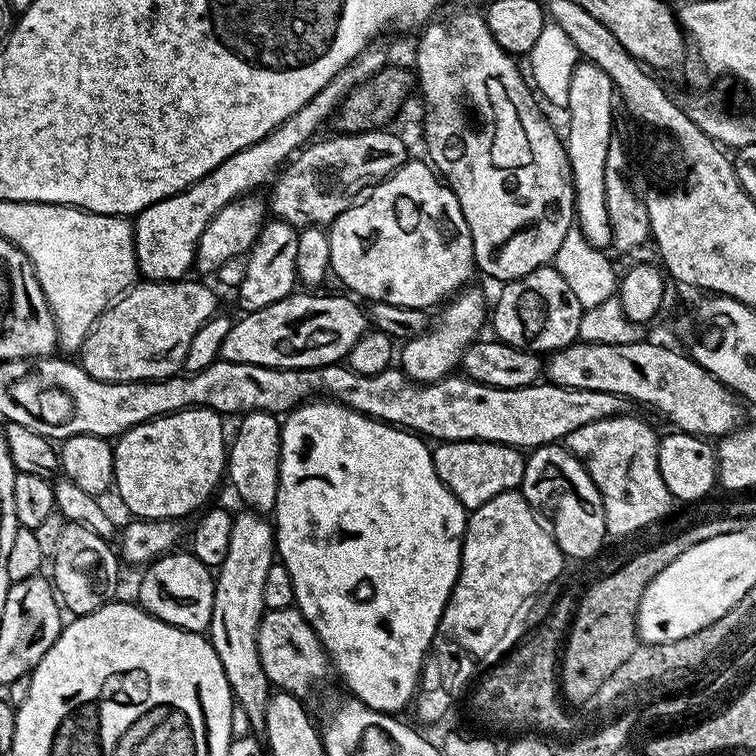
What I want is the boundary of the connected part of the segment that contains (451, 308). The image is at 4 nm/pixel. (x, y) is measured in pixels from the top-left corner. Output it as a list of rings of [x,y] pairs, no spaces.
[[[473,286],[457,291],[439,309],[439,314],[433,319],[429,328],[420,336],[403,341],[398,352],[398,367],[406,373],[415,384],[433,384],[453,375],[459,365],[460,358],[467,348],[481,335],[480,327],[486,324],[486,308],[484,312],[484,296]]]

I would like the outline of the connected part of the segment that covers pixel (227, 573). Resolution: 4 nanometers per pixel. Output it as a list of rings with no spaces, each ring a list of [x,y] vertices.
[[[251,510],[237,511],[232,517],[230,530],[230,550],[226,550],[226,558],[220,563],[214,579],[214,610],[207,635],[212,641],[212,648],[218,654],[218,662],[222,662],[222,670],[226,674],[226,682],[232,691],[235,707],[246,710],[251,731],[263,733],[266,726],[266,706],[274,691],[274,685],[266,678],[266,670],[262,670],[262,658],[258,658],[258,626],[266,611],[262,590],[266,587],[266,573],[277,559],[276,534],[271,523],[268,524],[263,515]]]

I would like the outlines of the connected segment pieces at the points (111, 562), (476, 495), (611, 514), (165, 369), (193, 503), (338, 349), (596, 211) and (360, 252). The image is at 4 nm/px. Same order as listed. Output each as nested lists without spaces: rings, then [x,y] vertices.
[[[65,523],[56,555],[50,560],[50,579],[61,605],[67,611],[69,608],[73,617],[97,612],[103,604],[111,604],[117,599],[122,564],[113,545],[111,548],[108,543],[105,537],[94,534],[94,530],[86,530],[86,526]]]
[[[445,440],[432,448],[436,477],[466,510],[482,506],[503,492],[519,489],[524,477],[525,459],[525,453],[519,448],[485,440]]]
[[[636,414],[611,416],[586,426],[578,426],[566,438],[566,447],[577,456],[598,486],[606,514],[608,536],[628,536],[655,520],[660,520],[674,504],[658,468],[660,436]]]
[[[193,278],[183,280],[158,280],[155,282],[140,282],[128,289],[123,296],[112,301],[108,308],[90,326],[90,334],[86,334],[86,342],[81,346],[78,353],[78,363],[96,380],[106,382],[130,382],[131,380],[164,380],[167,376],[175,376],[184,368],[184,355],[190,350],[190,342],[194,342],[194,334],[209,320],[210,317],[217,315],[216,296],[204,284],[199,284]]]
[[[187,408],[171,412],[169,416],[159,416],[157,420],[139,424],[121,434],[112,449],[114,492],[120,495],[121,502],[132,511],[133,517],[179,521],[180,516],[188,516],[192,511],[195,513],[209,503],[208,495],[219,486],[220,480],[222,484],[226,472],[226,436],[224,440],[224,424],[220,420],[223,420],[221,413],[209,408]]]
[[[296,290],[280,301],[262,306],[256,312],[245,311],[241,320],[237,319],[233,323],[230,334],[226,334],[219,359],[271,368],[321,368],[327,364],[341,363],[350,354],[350,350],[354,350],[354,342],[358,342],[358,338],[369,331],[369,313],[364,308],[360,309],[351,295],[311,296],[308,292],[311,291]]]
[[[577,63],[576,69],[570,74],[570,98],[566,109],[568,136],[566,132],[563,137],[564,149],[568,152],[572,185],[576,191],[575,223],[579,232],[601,250],[607,249],[612,243],[612,231],[606,214],[606,150],[614,135],[612,100],[614,104],[610,74],[606,74],[606,70],[597,64]]]
[[[409,159],[399,170],[390,173],[382,183],[371,189],[354,207],[341,214],[327,229],[328,241],[330,242],[330,262],[332,263],[331,275],[333,277],[337,276],[349,288],[345,288],[349,293],[355,294],[357,297],[365,296],[368,302],[380,301],[382,303],[392,303],[398,307],[428,310],[432,308],[431,304],[437,303],[436,305],[439,305],[441,302],[447,301],[457,290],[463,289],[471,281],[468,279],[471,278],[472,272],[474,273],[470,226],[466,226],[466,218],[462,214],[462,206],[458,206],[458,198],[453,194],[451,188],[441,182],[437,173],[423,159],[421,160]]]

